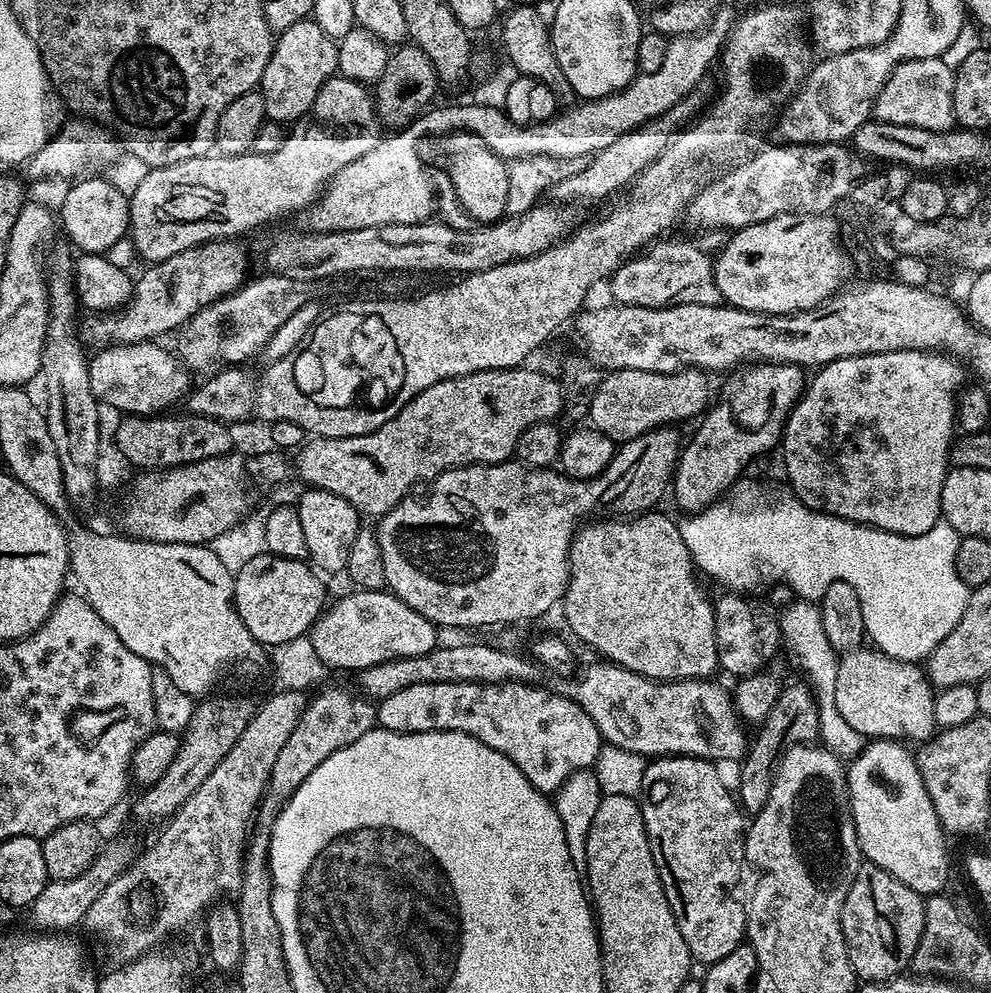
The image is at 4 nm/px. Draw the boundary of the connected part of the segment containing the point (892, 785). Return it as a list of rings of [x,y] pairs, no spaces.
[[[873,739],[865,743],[858,755],[851,757],[846,768],[848,805],[852,811],[861,857],[927,898],[947,889],[944,887],[948,884],[948,844],[944,841],[946,833],[934,810],[934,802],[930,802],[930,794],[926,794],[926,782],[922,782],[915,755],[903,747],[905,745],[899,739]]]

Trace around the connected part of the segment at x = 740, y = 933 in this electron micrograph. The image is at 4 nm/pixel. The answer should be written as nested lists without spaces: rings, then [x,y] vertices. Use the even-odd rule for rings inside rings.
[[[661,756],[653,759],[647,765],[642,776],[642,788],[638,797],[638,803],[642,810],[642,818],[646,826],[646,834],[650,842],[650,850],[654,854],[654,866],[658,866],[660,881],[664,887],[666,898],[670,902],[670,910],[678,922],[678,930],[682,930],[682,938],[686,938],[686,946],[692,951],[693,957],[707,966],[726,958],[730,950],[734,950],[745,939],[746,936],[746,904],[743,899],[736,897],[736,887],[740,884],[740,871],[745,871],[744,863],[744,834],[746,831],[746,816],[742,811],[737,797],[730,789],[724,785],[724,780],[720,777],[720,772],[715,763],[710,760],[703,760],[700,756]]]

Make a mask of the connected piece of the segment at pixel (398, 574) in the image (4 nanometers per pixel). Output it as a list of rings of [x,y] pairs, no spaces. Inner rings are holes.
[[[661,426],[659,428],[653,428],[650,432],[643,432],[638,438],[633,440],[625,440],[616,449],[616,453],[612,456],[611,462],[606,466],[606,470],[601,476],[596,476],[593,480],[574,480],[570,476],[565,476],[563,471],[549,470],[547,468],[529,468],[519,462],[505,462],[503,464],[468,464],[464,468],[451,468],[446,470],[440,476],[437,476],[435,480],[431,481],[430,486],[425,487],[423,490],[413,491],[411,494],[404,497],[403,500],[399,500],[395,506],[389,510],[384,516],[379,517],[378,523],[375,525],[376,537],[378,538],[378,546],[382,550],[382,566],[386,570],[386,588],[391,592],[393,596],[396,596],[402,602],[406,602],[406,606],[410,606],[414,610],[418,610],[418,614],[422,614],[422,618],[426,618],[430,623],[444,628],[484,628],[487,624],[516,624],[519,620],[536,620],[539,616],[544,616],[552,607],[559,605],[564,598],[564,591],[568,585],[568,551],[572,545],[572,537],[576,535],[578,531],[578,525],[581,522],[587,521],[591,512],[596,512],[599,508],[605,508],[608,514],[611,514],[616,518],[632,518],[637,514],[643,514],[649,510],[655,509],[656,504],[664,496],[664,491],[669,491],[670,481],[673,479],[676,471],[676,462],[682,451],[682,439],[676,433],[677,429],[672,426]]]

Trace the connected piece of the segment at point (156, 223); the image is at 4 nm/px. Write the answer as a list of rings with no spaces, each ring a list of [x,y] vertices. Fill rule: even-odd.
[[[339,74],[330,77],[318,90],[314,106],[303,120],[291,125],[282,146],[274,154],[258,154],[251,151],[243,156],[209,154],[198,158],[186,158],[186,162],[171,164],[165,168],[153,168],[146,174],[138,190],[130,197],[130,240],[142,259],[161,264],[166,258],[209,240],[240,238],[243,232],[268,224],[279,216],[291,212],[303,213],[316,203],[328,181],[352,162],[358,162],[364,154],[374,150],[382,138],[382,125],[376,113],[373,93],[363,83],[352,81]]]

